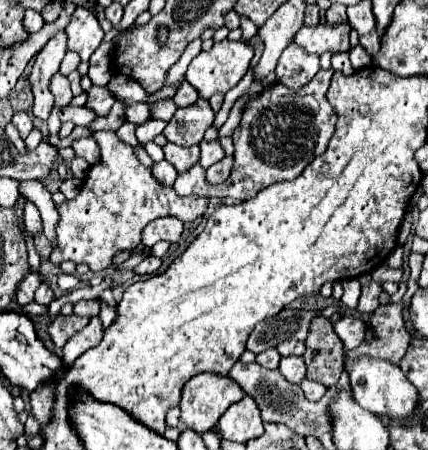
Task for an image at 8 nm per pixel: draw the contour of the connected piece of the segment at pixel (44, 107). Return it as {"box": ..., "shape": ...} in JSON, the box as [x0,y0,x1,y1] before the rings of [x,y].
{"box":[30,33,66,119],"shape":[[[66,33],[54,35],[44,49],[38,53],[32,73],[30,73],[30,85],[34,93],[34,115],[40,119],[40,113],[50,113],[54,99],[50,93],[50,79],[60,69],[60,61],[66,55]]]}

